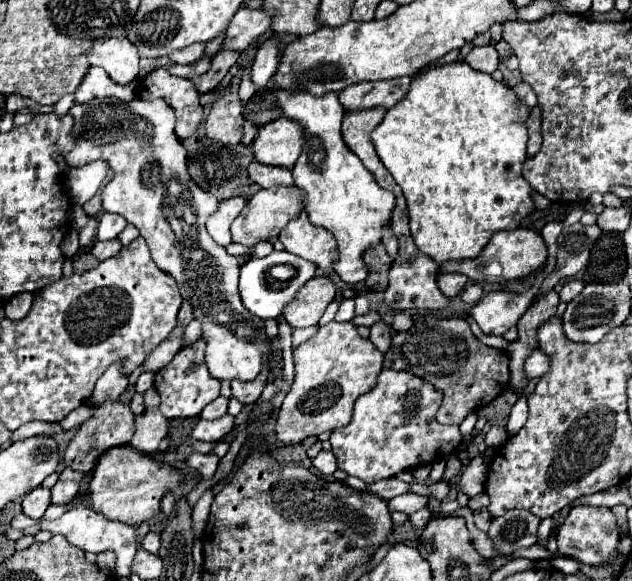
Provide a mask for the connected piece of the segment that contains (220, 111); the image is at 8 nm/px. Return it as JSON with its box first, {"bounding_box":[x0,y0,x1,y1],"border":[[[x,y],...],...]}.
{"bounding_box":[206,93,244,145],"border":[[[228,93],[218,97],[206,119],[206,135],[212,141],[220,141],[224,145],[238,145],[242,141],[240,131],[244,125],[244,103],[236,93]]]}

